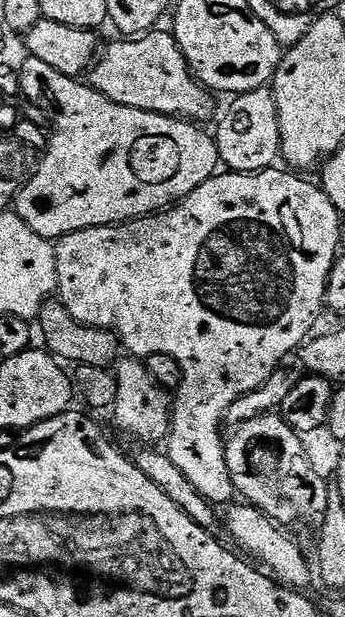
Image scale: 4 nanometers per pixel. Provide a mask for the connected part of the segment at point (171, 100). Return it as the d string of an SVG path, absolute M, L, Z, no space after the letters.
M154 28L147 34L134 37L132 40L117 40L100 51L87 74L88 85L107 96L115 104L139 108L156 114L166 114L169 118L202 120L213 110L214 95L206 90L189 71L187 60L168 29Z

